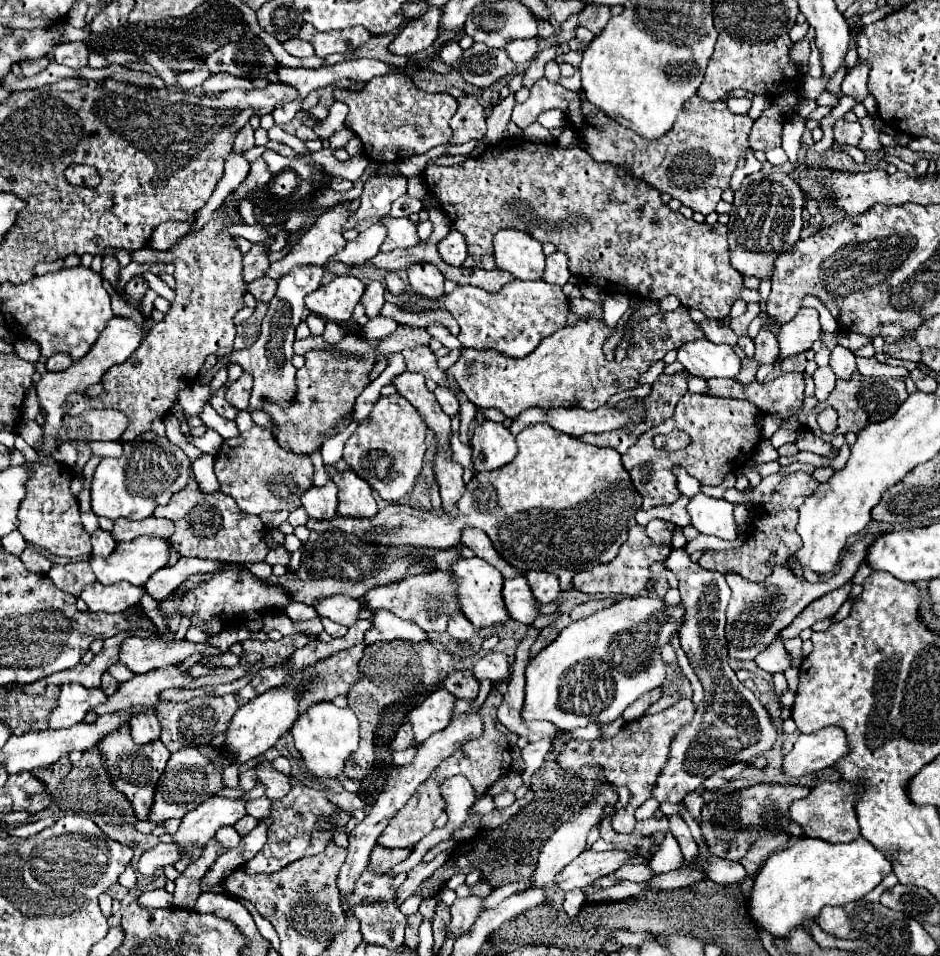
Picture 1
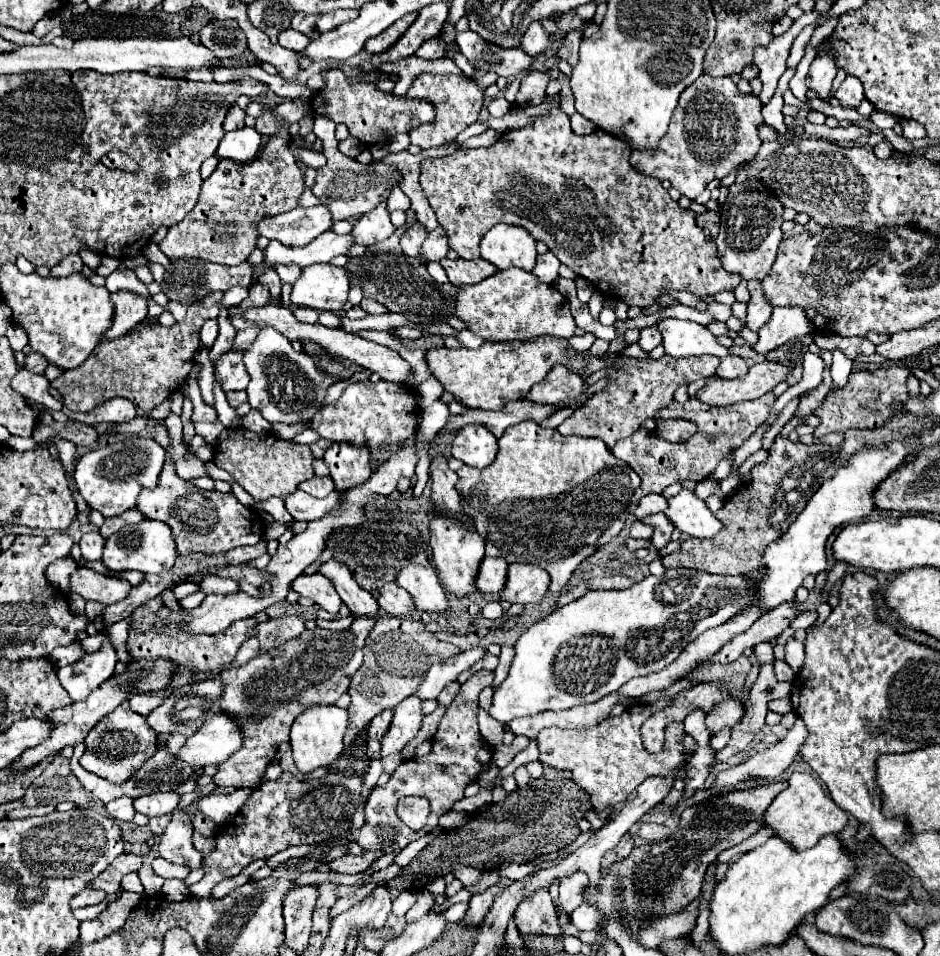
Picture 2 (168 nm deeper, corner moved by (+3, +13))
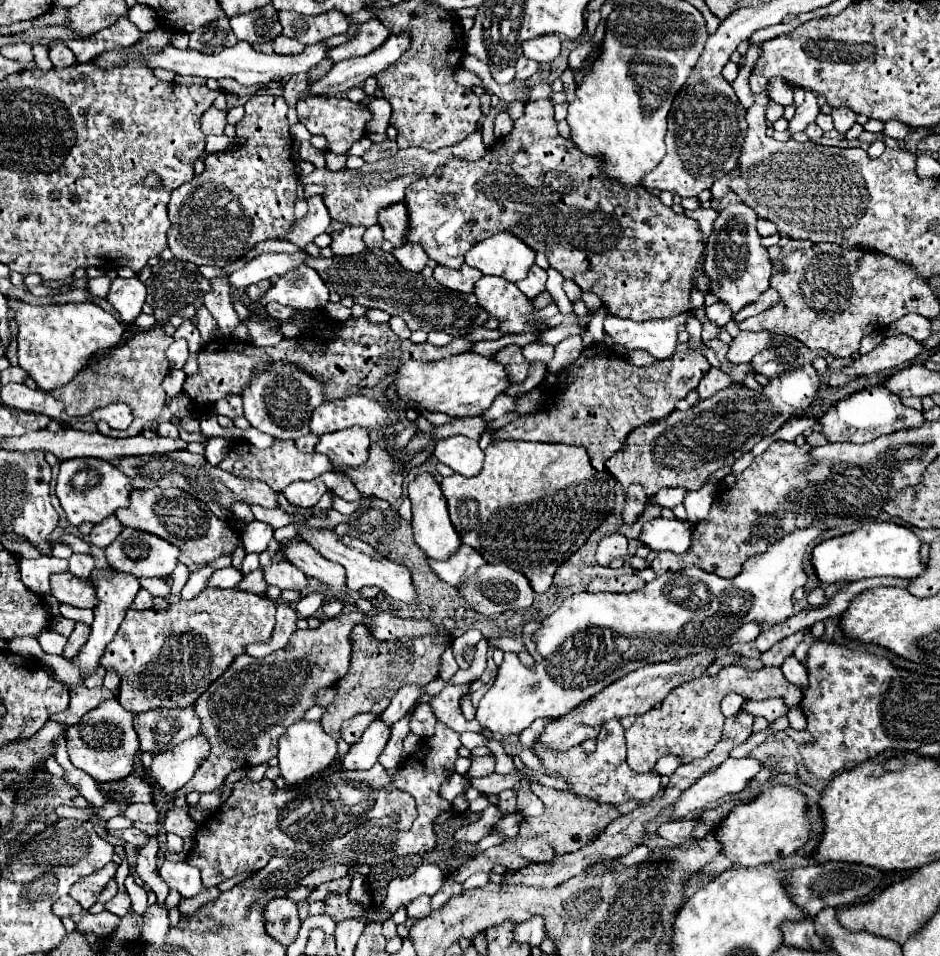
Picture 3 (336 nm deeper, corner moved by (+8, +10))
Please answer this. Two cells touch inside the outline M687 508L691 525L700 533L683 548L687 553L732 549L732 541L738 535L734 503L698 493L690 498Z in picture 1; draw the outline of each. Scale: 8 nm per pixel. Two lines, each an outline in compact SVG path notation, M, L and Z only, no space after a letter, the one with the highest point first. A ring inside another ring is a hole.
M698 493L690 498L687 508L691 525L699 533L727 541L737 539L738 525L734 518L734 503Z
M700 533L700 535L690 541L690 543L687 543L683 549L689 554L692 554L697 550L729 550L732 549L732 541Z

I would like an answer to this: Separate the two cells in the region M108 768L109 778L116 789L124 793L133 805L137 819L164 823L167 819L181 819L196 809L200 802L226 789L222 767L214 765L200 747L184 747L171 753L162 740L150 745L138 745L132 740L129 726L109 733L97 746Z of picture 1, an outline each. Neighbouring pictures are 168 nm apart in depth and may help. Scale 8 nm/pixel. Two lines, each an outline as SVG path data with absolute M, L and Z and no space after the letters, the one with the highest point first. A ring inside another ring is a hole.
M124 726L115 733L109 733L97 747L105 758L104 766L108 768L113 785L128 797L137 819L149 821L148 814L154 804L157 783L164 773L171 751L163 745L162 740L152 742L150 745L138 745L132 740L129 726Z
M184 747L180 751L171 753L164 773L157 783L154 804L148 814L149 821L162 824L167 819L181 819L185 814L196 809L200 802L214 797L220 789L226 789L222 770L222 767L214 765L210 757L200 751L200 747Z

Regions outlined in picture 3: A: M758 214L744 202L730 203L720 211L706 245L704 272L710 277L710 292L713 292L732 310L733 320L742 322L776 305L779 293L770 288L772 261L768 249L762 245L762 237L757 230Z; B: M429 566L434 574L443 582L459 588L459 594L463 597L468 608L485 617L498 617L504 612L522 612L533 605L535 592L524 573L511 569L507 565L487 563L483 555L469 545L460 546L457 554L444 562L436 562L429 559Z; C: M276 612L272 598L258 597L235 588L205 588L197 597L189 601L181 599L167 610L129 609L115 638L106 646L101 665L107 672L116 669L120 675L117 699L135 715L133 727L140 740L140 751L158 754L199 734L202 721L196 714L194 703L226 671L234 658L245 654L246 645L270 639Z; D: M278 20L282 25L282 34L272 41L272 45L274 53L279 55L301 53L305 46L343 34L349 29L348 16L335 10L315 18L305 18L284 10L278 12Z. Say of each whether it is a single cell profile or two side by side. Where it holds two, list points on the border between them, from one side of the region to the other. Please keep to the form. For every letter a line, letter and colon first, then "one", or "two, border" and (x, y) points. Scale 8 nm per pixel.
A: two, border (769, 288), (751, 302), (733, 315)
B: two, border (487, 563), (472, 575), (458, 587)
C: two, border (192, 706), (188, 705), (182, 708), (161, 707), (138, 712), (135, 715)
D: two, border (282, 34), (297, 38), (304, 46)

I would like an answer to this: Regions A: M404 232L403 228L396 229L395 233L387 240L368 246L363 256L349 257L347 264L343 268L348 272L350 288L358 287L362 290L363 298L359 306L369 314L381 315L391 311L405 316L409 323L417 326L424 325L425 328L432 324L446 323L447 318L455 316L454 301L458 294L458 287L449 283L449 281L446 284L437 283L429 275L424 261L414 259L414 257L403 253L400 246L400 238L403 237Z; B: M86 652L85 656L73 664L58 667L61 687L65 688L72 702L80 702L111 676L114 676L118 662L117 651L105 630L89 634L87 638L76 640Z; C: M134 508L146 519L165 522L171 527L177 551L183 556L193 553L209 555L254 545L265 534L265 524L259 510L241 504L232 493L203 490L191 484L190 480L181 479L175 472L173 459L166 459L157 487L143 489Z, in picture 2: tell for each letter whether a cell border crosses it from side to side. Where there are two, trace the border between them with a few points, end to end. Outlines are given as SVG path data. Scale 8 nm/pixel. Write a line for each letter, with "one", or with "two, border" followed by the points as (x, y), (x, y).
A: two, border (363, 297), (366, 296), (374, 299), (390, 310)
B: two, border (107, 634), (99, 649), (86, 653)
C: one

